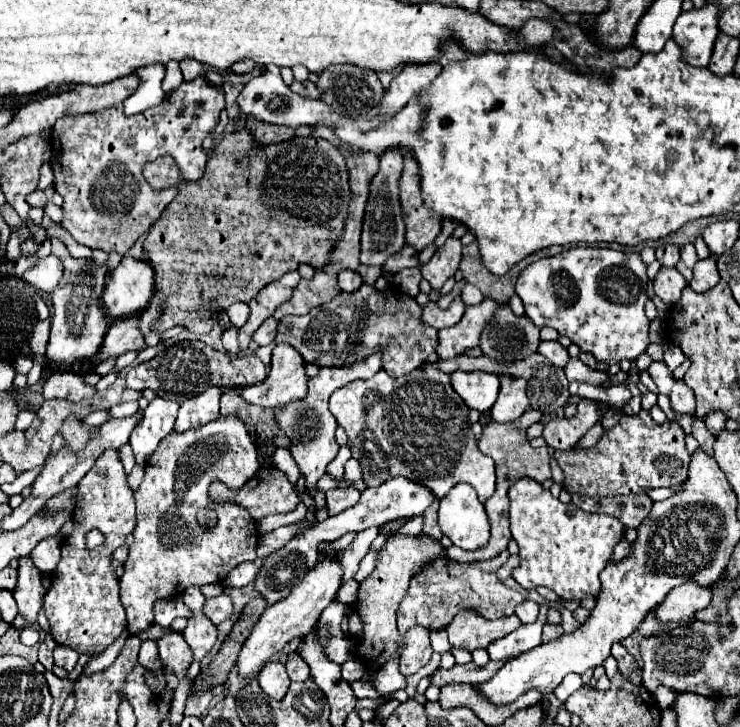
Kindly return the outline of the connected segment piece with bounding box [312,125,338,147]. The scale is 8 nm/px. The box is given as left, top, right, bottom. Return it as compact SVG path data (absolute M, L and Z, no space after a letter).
M314 125L314 127L312 127L312 137L326 139L326 141L330 141L332 145L338 147L338 139L334 137L334 131L332 131L330 127L326 127L326 125Z

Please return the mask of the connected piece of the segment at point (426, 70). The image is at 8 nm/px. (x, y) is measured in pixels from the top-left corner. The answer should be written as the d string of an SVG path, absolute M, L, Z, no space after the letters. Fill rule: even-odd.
M406 65L400 75L392 81L390 91L386 91L382 105L380 105L380 115L390 117L390 113L398 113L402 105L406 105L412 97L416 97L434 77L438 77L440 65Z

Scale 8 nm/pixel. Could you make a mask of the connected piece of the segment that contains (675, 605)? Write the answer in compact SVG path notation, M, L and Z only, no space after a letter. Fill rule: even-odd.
M688 581L672 589L666 599L658 605L656 615L662 623L684 623L694 617L696 611L708 607L712 591L700 587L696 581Z

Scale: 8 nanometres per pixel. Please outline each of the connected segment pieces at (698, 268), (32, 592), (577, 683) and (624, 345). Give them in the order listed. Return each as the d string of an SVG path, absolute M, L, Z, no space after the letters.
M708 257L708 259L702 259L694 265L694 277L690 281L690 287L696 291L696 293L706 293L708 289L712 289L716 283L720 281L720 275L718 275L718 269L716 269L716 259L714 257Z
M18 557L18 580L12 591L20 613L30 625L36 623L36 615L44 603L44 589L40 585L40 571L32 557Z
M570 673L570 675L566 675L564 679L562 679L562 683L554 689L554 695L556 695L556 699L560 701L560 703L564 703L576 689L580 689L582 687L582 679L580 679L580 675L574 675L574 673Z
M572 247L548 259L530 263L516 281L516 295L524 303L526 315L538 327L552 327L560 335L566 335L580 351L592 353L596 363L620 363L622 359L634 361L648 347L648 317L644 315L646 295L646 265L638 253L598 249L598 247Z

